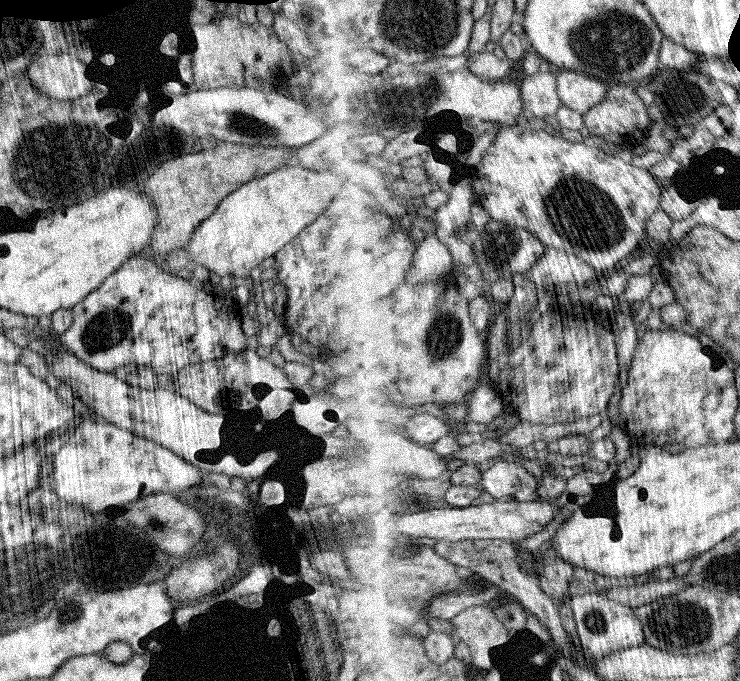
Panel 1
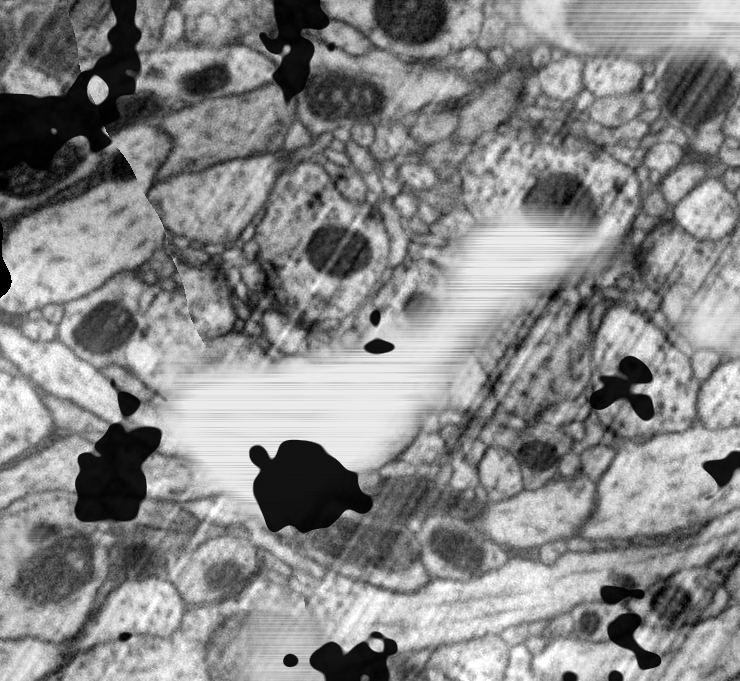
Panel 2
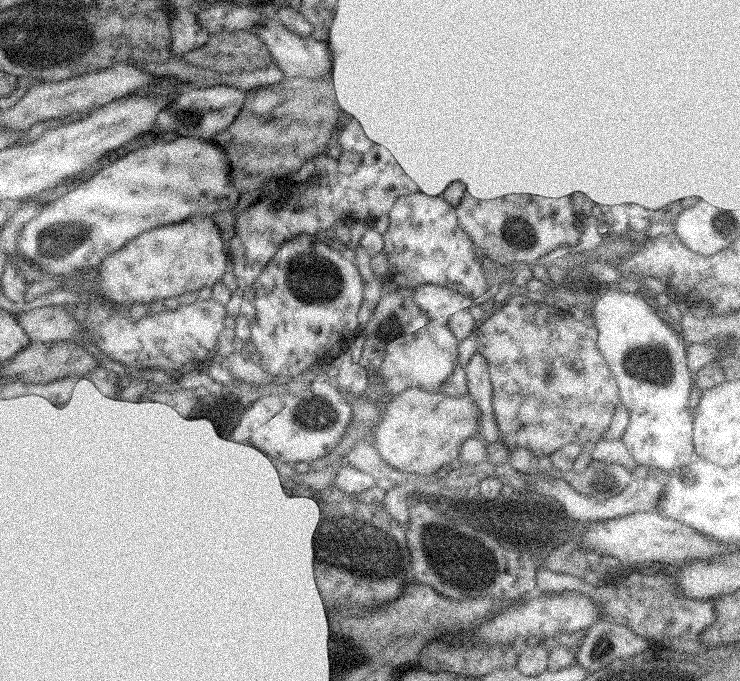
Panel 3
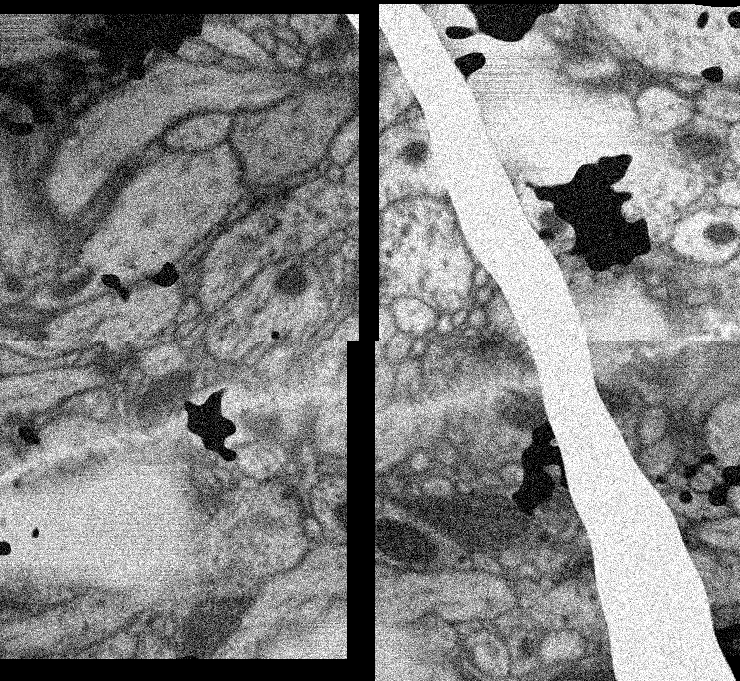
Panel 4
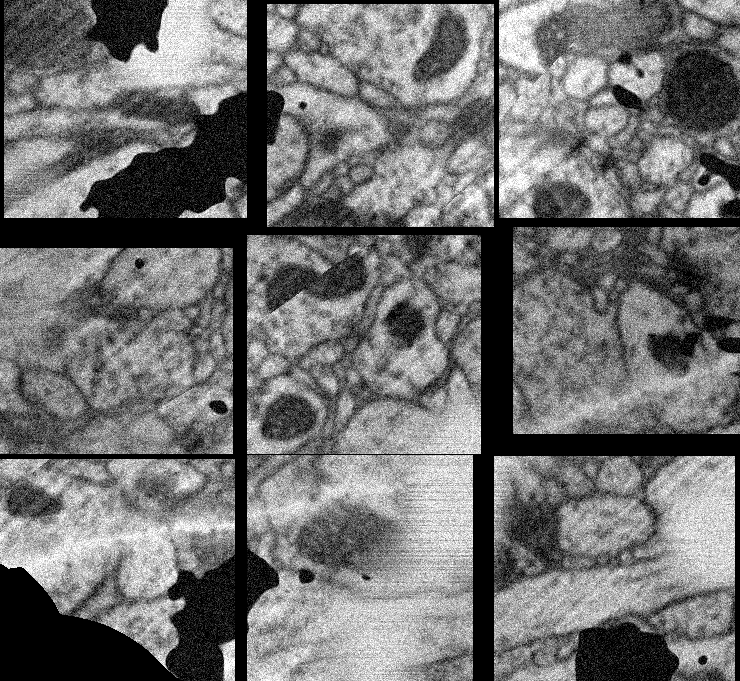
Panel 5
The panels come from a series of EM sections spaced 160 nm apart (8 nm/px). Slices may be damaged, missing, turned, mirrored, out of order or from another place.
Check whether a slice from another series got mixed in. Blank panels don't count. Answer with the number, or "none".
none

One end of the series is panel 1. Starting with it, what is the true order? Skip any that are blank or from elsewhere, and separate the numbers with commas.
1, 2, 5, 3, 4

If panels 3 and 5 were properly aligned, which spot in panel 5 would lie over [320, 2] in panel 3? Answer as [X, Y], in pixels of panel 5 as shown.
[327, 13]

